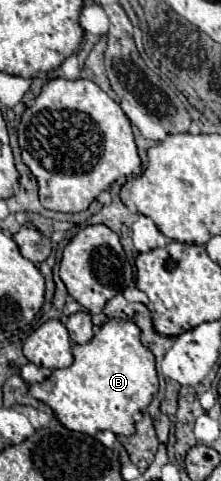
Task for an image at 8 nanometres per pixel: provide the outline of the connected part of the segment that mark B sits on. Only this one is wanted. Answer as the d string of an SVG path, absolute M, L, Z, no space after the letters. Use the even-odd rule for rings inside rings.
M110 319L104 323L98 333L84 345L72 345L74 361L70 367L54 369L48 379L42 383L34 383L28 387L26 395L48 405L58 421L70 431L82 431L88 435L96 435L98 431L114 431L116 435L132 435L134 433L134 413L140 413L148 407L148 403L158 393L158 375L154 367L154 355L140 343L140 329L132 321Z

